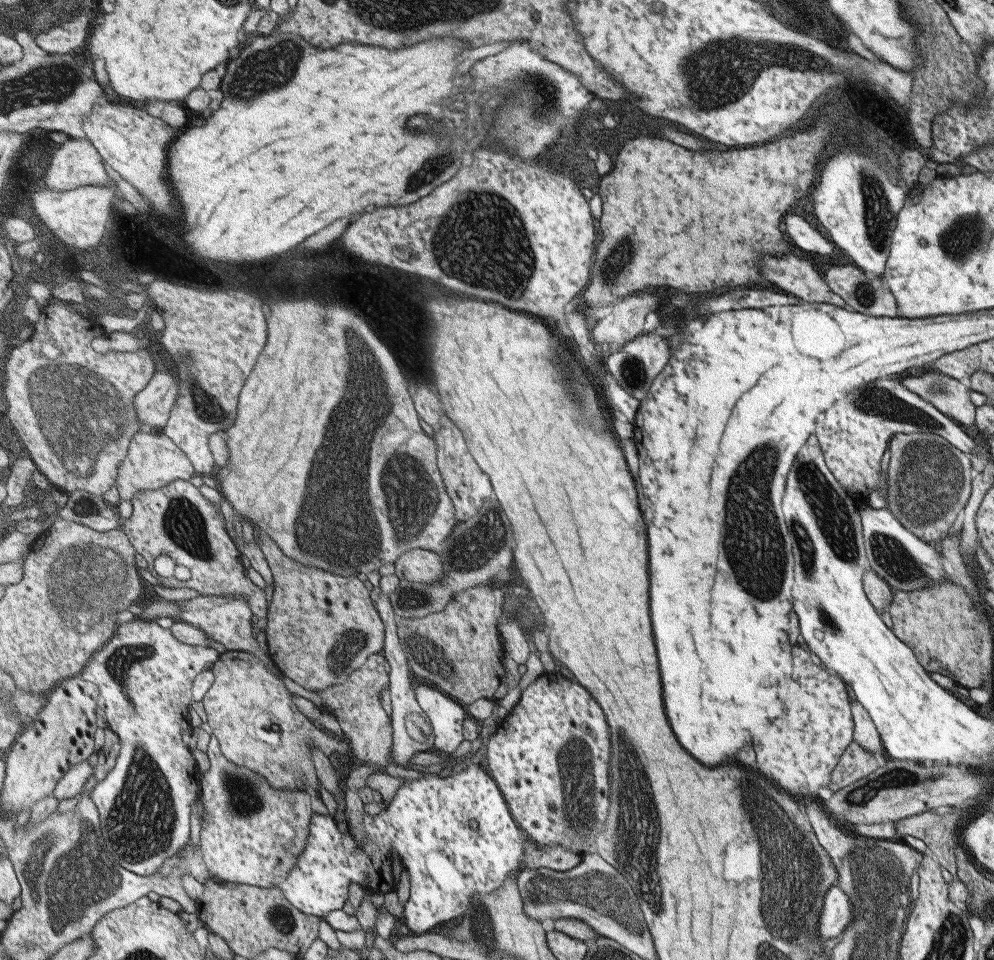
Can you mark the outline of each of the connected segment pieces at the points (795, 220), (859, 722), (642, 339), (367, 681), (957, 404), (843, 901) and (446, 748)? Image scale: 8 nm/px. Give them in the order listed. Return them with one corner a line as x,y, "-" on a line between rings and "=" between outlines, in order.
788,216
786,232
794,240
794,244
806,252
816,252
816,254
830,254
834,248
833,242
828,242
818,230
814,230
802,216
=
856,701
852,702
852,712
856,724
855,741
868,752
880,755
883,760
887,759
882,736
880,736
880,732
875,727
867,709
=
638,335
631,342
626,343
621,349
615,350
608,360
606,368
617,383
630,396
637,398
639,401
647,398
647,392
651,388
653,380
665,370
671,360
671,348
667,343
666,337
660,335
=
375,654
364,664
364,668
357,668
344,684
336,684
328,690
318,690
317,692
326,704
325,709
334,714
340,722
346,734
346,740
350,743
356,758
362,764
379,766
381,771
377,772
386,771
394,739
390,718
384,712
384,708
380,706
380,692
384,690
386,684
388,684
386,660
382,658
382,654
=
930,369
930,374
906,377
901,383
957,423
975,424
977,406
970,398
972,390
958,379
=
840,887
829,888
824,900
824,916
820,916
821,939
830,940
843,934
857,920
853,908
851,898
=
419,685
415,689
415,697
424,711
424,716
430,719
433,728
434,748
444,752
454,752
460,742
464,742
462,724
466,720
466,712
460,704
450,700
438,690

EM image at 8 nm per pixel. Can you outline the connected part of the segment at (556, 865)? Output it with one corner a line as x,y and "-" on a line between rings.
533,839
525,840
524,868
551,868
560,872
573,869
583,860
583,855
574,854
559,844
539,844

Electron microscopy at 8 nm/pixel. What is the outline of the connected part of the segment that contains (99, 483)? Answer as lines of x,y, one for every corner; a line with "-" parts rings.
50,301
49,305
41,311
41,316
35,326
35,335
29,341
14,348
7,362
2,402
8,426
16,428
24,444
30,450
30,456
39,466
39,470
47,476
56,488
68,494
74,493
74,491
89,491
90,493
103,497
106,492
110,492
112,488
117,487
120,478
120,467
132,450
132,441
136,438
138,433
147,429
140,420
139,408
136,408
136,399
139,398
141,392
149,387
152,379
155,378
158,372
156,360
154,360
154,356
152,356
148,350
138,350
134,352
111,350
107,353
96,352
96,349
94,350
95,346
92,346
92,342
95,342
97,338
102,338
102,336
106,337
108,334
106,329
99,323
98,319
84,317
84,315
72,311
72,309
70,309
67,304
63,304
63,302
56,304

